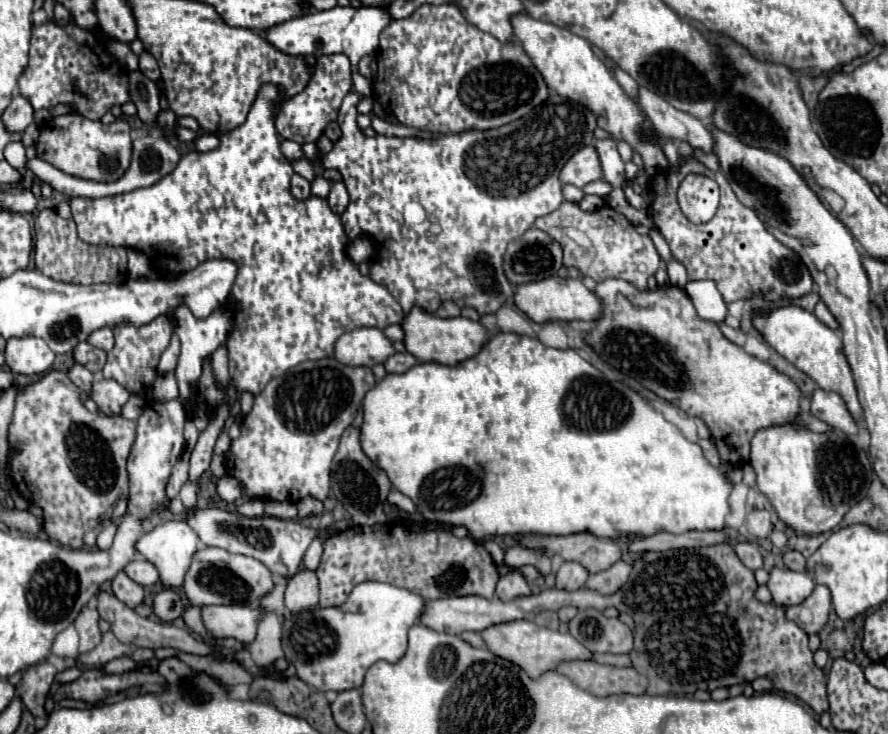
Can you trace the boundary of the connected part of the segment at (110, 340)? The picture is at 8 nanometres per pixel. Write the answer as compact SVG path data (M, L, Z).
M104 326L104 328L100 328L100 330L94 330L90 336L88 336L88 340L86 340L88 344L92 344L92 346L96 346L96 348L102 348L102 350L112 350L112 346L114 346L114 334L112 334L112 328L108 328L108 326Z

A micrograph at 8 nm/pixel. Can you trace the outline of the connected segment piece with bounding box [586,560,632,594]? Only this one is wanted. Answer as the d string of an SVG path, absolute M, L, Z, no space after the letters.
M620 560L620 562L612 564L608 570L590 574L590 578L586 580L586 586L590 590L600 592L600 594L614 594L620 586L624 586L624 582L628 580L630 570L632 570L632 566Z

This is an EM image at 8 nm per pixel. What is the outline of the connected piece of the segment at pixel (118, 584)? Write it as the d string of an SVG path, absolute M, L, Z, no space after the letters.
M120 572L114 580L112 580L112 594L124 602L128 608L136 608L142 598L144 598L144 588L138 586L136 582L132 582L124 572Z

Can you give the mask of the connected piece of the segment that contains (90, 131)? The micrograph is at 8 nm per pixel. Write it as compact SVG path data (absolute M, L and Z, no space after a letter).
M64 114L52 118L48 124L40 128L36 156L70 176L96 182L114 182L130 166L132 130L128 122L122 118L104 126L102 122L92 122L80 114Z

